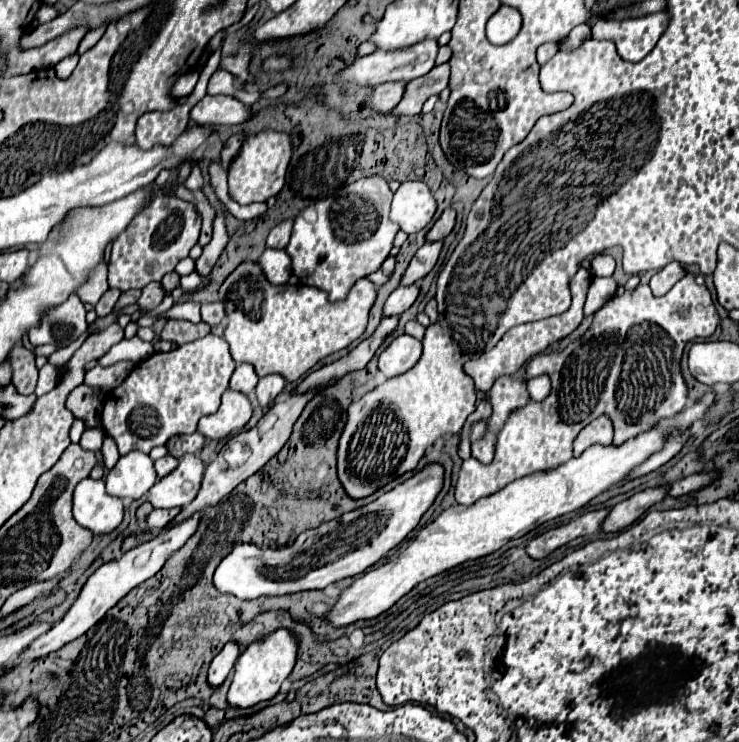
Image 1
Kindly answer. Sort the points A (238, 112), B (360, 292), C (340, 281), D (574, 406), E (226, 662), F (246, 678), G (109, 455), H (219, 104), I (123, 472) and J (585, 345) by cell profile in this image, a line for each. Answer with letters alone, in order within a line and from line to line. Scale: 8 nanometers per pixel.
A H
B
C
D J
E
F
G
I

